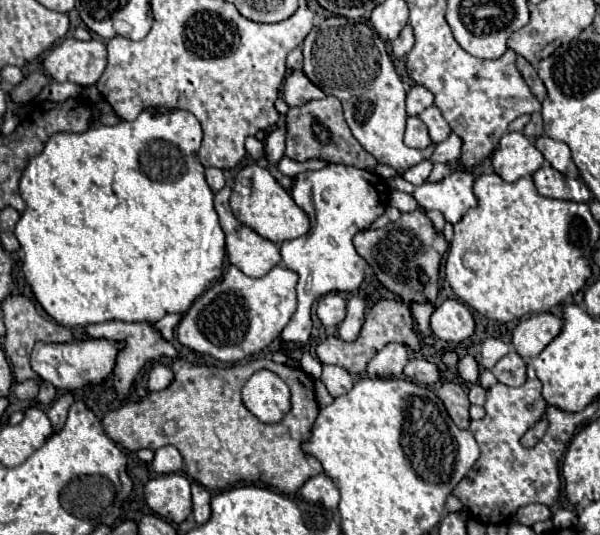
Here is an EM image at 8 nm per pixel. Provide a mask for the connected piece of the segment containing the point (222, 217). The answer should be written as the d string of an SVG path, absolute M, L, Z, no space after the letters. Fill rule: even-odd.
M229 187L215 195L215 211L227 237L227 257L231 265L239 267L245 275L263 277L281 261L279 247L255 233L253 229L239 223L231 213L227 199Z

